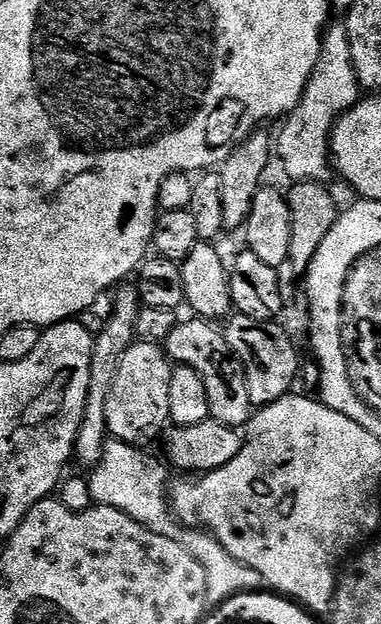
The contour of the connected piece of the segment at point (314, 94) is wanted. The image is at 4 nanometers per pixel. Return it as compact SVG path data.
M331 23L323 33L322 48L316 68L296 108L283 121L283 128L277 138L276 156L280 158L285 174L292 182L324 182L332 172L330 156L331 129L348 108L360 97L358 78L352 64L351 44L345 23Z

